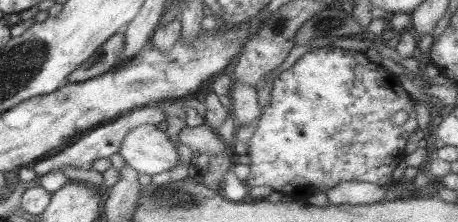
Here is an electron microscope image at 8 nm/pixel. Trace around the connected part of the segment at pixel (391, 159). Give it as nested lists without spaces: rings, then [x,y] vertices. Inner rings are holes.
[[[325,46],[312,48],[309,53],[303,54],[287,70],[281,72],[272,81],[269,103],[259,115],[259,121],[253,135],[246,141],[248,145],[247,155],[250,159],[249,176],[244,182],[249,188],[255,186],[268,186],[273,191],[279,192],[286,200],[296,201],[310,196],[316,191],[326,192],[329,188],[337,186],[341,182],[365,182],[377,186],[387,186],[394,182],[391,171],[403,160],[404,149],[407,145],[407,137],[417,129],[416,111],[413,99],[401,88],[398,77],[390,74],[381,64],[369,61],[365,52],[353,51],[353,49],[339,49],[339,47]],[[397,111],[408,111],[408,118],[400,125],[392,122],[392,115]]]

